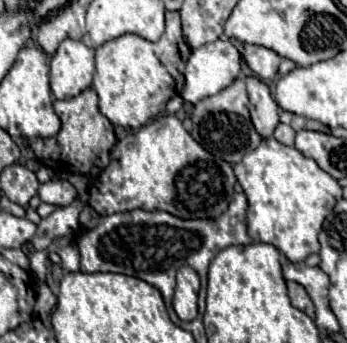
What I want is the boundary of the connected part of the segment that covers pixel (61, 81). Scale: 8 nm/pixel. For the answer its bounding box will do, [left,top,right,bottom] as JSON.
[50,38,94,98]

